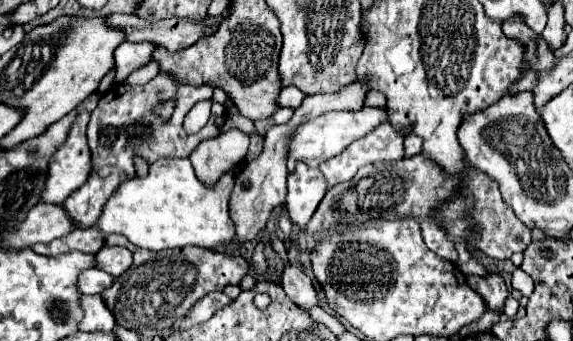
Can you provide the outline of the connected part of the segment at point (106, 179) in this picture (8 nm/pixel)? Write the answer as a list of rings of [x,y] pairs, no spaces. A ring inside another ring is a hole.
[[[158,73],[150,83],[146,85],[126,85],[126,83],[114,83],[102,97],[98,107],[92,111],[92,119],[88,125],[88,145],[92,149],[94,157],[94,171],[90,179],[84,183],[82,189],[74,191],[66,199],[66,211],[72,215],[72,219],[80,227],[90,227],[98,221],[108,197],[128,179],[136,177],[136,165],[134,157],[142,157],[148,163],[154,163],[160,157],[188,157],[198,143],[218,137],[220,129],[226,121],[226,109],[220,103],[212,101],[212,117],[206,123],[206,127],[200,133],[188,135],[182,127],[182,121],[188,113],[188,109],[204,97],[202,85],[188,85],[172,77],[170,73]],[[174,95],[176,107],[168,121],[158,117],[154,109],[162,105],[164,101]]]

